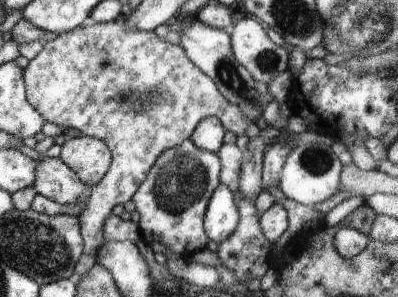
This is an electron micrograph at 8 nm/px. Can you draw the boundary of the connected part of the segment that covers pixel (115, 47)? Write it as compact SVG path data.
M121 19L60 33L57 38L44 44L44 50L24 68L24 83L29 104L43 115L46 122L54 122L64 129L79 130L85 136L101 139L112 151L111 170L91 187L90 198L79 214L84 252L76 264L74 280L79 280L97 263L96 256L104 243L104 224L113 208L132 200L140 184L148 178L156 160L165 151L189 139L196 127L209 117L218 118L225 130L234 132L237 137L245 133L251 123L238 104L220 91L212 77L192 63L181 45L160 39L154 31L129 29Z

